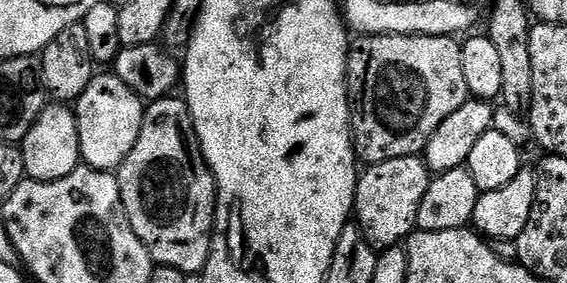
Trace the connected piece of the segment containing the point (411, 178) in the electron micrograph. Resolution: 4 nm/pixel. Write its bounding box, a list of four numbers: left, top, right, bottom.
[353,154,433,252]

